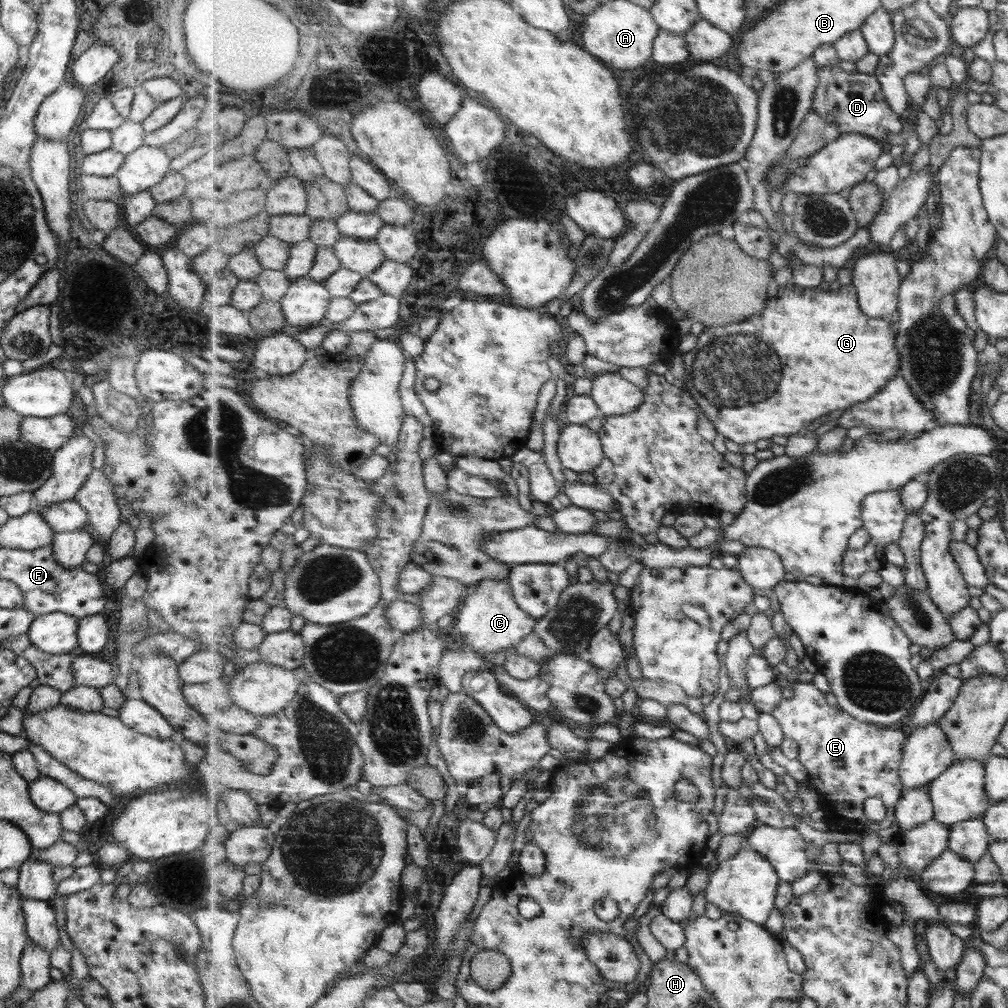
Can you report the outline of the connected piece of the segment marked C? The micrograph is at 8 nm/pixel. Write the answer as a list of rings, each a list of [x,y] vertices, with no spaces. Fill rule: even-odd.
[[[487,579],[471,586],[467,598],[461,603],[457,621],[456,627],[463,645],[477,654],[503,652],[503,650],[515,647],[521,642],[521,638],[531,634],[537,623],[537,620],[519,607],[510,582],[499,579]]]

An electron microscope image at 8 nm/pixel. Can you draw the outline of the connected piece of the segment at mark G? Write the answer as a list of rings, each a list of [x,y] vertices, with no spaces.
[[[791,284],[780,287],[779,294],[768,299],[767,308],[763,310],[763,314],[755,314],[755,318],[749,318],[747,322],[739,322],[739,324],[729,324],[729,326],[711,326],[706,328],[705,332],[698,336],[699,342],[695,349],[689,353],[689,357],[685,356],[685,370],[682,374],[683,383],[686,387],[685,394],[694,404],[699,414],[704,413],[710,418],[715,428],[728,440],[737,443],[739,446],[747,444],[747,442],[759,442],[765,438],[773,438],[773,436],[785,436],[801,432],[803,428],[807,428],[813,420],[833,412],[833,410],[847,410],[857,402],[865,402],[873,398],[878,392],[886,388],[889,381],[898,375],[900,366],[900,354],[896,349],[896,326],[891,324],[886,318],[876,318],[867,316],[862,311],[862,307],[858,301],[858,291],[854,285],[843,285],[839,291],[823,291],[819,287],[803,289],[799,286]]]

